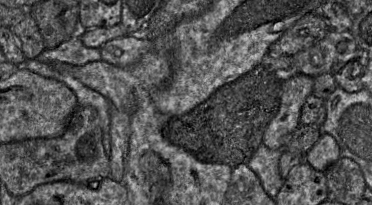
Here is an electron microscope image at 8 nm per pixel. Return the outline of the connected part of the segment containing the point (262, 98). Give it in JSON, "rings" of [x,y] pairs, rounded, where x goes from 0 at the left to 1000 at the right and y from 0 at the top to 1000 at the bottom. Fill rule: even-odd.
{"rings":[[[707,327],[610,405],[511,546],[446,576],[438,663],[535,785],[602,795],[624,820],[664,800],[707,698],[712,629],[747,541],[758,400]]]}

